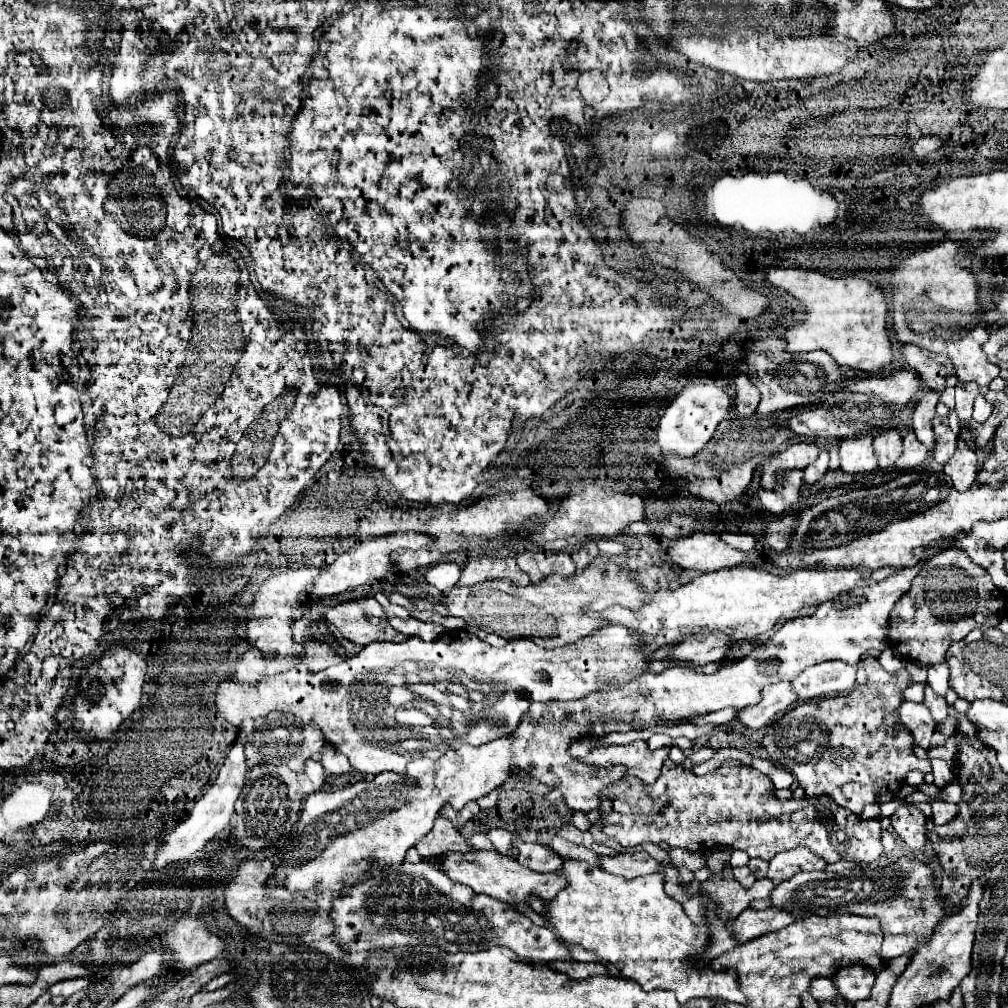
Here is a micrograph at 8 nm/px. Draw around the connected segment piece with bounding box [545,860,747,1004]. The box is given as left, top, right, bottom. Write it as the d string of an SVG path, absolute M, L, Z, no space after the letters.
M567 860L561 870L569 884L547 906L545 920L557 928L567 944L579 944L599 958L615 964L623 978L637 982L643 990L675 990L681 1002L691 998L715 998L747 1004L735 970L695 968L709 948L709 922L693 924L683 906L665 894L663 874L625 880L603 868Z

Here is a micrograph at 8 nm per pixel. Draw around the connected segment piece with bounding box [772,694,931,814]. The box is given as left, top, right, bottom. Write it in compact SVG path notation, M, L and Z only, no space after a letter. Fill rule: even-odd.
M848 694L823 699L818 703L817 717L822 728L805 731L805 738L802 734L802 740L797 740L806 741L808 738L808 741L821 741L821 744L813 742L813 754L803 754L797 748L787 747L781 749L775 747L772 754L774 760L779 760L790 771L792 770L799 786L805 790L807 798L829 796L839 806L855 814L861 814L867 804L875 802L881 804L893 800L901 784L905 782L905 774L909 770L921 770L923 774L931 772L929 759L920 759L913 754L915 742L907 726L903 726L899 720L895 722L895 726L887 726L885 724L887 716L877 714L877 708L873 708L871 704L871 694ZM817 745L819 750L829 747L831 750L825 750L823 758L815 762ZM807 757L811 757L810 761L814 762L804 764L807 763Z

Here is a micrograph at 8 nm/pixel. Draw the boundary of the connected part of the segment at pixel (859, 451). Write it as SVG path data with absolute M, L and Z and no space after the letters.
M857 436L845 438L839 444L841 454L841 470L851 476L863 476L877 470L875 454L873 454L873 438L871 436Z

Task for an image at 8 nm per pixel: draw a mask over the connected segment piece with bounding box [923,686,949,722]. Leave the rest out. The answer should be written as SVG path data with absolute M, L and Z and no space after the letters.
M929 686L925 688L925 700L923 700L923 704L931 710L931 714L933 714L933 718L935 718L937 722L943 722L943 720L949 716L949 712L947 712L949 704L945 702L943 696L937 696Z

